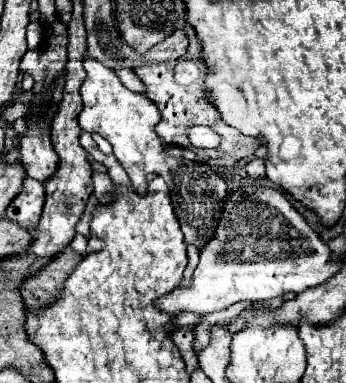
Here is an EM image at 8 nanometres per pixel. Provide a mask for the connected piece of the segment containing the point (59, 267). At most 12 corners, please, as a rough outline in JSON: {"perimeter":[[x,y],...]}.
{"perimeter":[[71,246],[19,284],[23,302],[45,306],[83,256]]}

